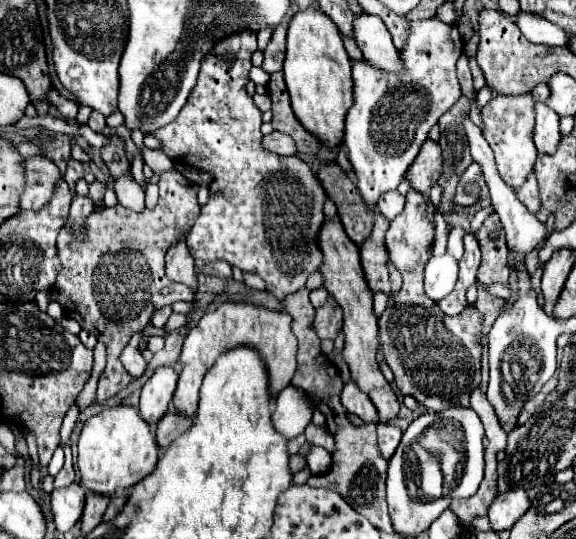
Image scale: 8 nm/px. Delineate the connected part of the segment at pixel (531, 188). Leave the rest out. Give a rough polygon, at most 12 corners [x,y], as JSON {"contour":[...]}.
{"contour":[[530,173],[514,193],[532,211],[538,213],[540,197],[534,173]]}

